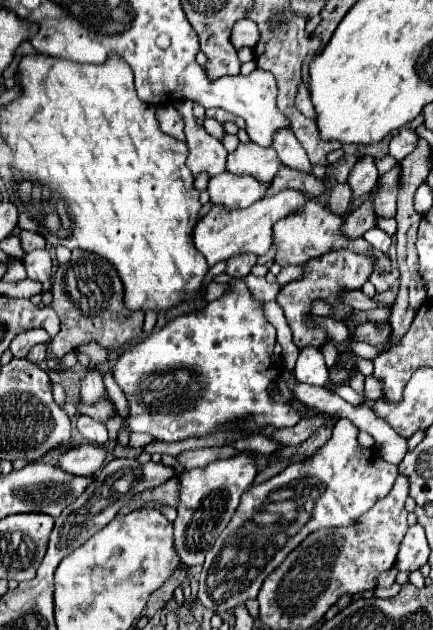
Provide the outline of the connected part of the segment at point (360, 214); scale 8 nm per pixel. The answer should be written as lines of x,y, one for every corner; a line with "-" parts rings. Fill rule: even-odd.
367,200
359,210
355,210
341,226
341,232
345,238
359,238
367,230
375,226
375,214
371,212
371,200

